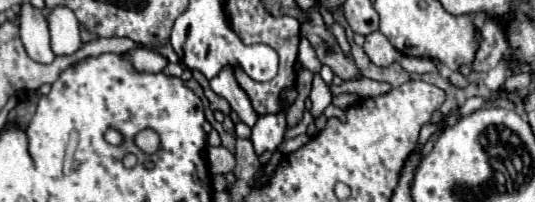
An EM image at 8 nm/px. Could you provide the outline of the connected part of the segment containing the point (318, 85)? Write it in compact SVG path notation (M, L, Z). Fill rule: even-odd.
M319 74L313 78L313 90L311 90L311 100L313 100L313 110L311 114L317 118L319 112L323 112L321 108L325 108L321 104L321 100L331 100L331 94L329 94L329 86L325 86L325 82L319 78Z

